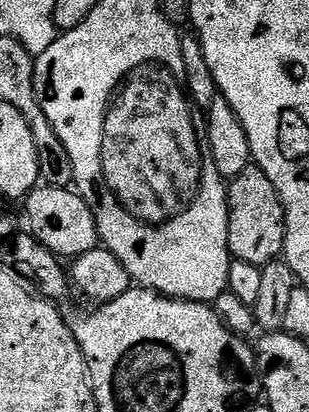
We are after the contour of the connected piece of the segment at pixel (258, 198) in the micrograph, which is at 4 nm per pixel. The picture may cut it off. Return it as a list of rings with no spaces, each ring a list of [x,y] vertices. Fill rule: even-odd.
[[[252,164],[229,183],[228,201],[228,244],[231,255],[237,261],[259,268],[267,262],[275,261],[286,248],[286,209],[282,207],[272,180],[268,180],[268,176],[259,166]]]

